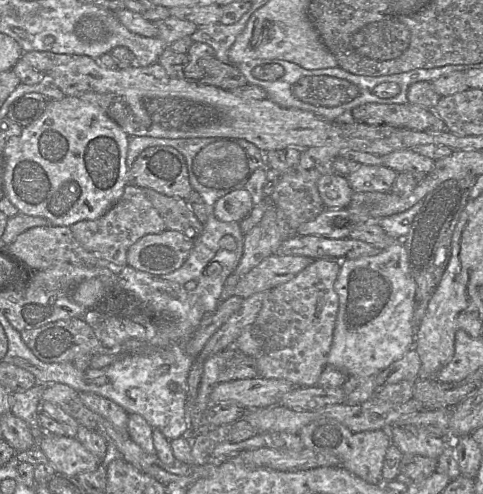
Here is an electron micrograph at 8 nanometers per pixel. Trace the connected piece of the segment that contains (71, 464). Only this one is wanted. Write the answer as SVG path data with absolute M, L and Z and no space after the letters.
M44 434L38 447L56 472L71 477L94 471L100 464L77 438L67 435Z

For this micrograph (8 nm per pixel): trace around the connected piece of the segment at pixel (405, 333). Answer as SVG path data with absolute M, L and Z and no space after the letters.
M402 239L375 256L341 261L334 290L338 295L338 312L327 365L348 377L377 376L414 348L416 282Z

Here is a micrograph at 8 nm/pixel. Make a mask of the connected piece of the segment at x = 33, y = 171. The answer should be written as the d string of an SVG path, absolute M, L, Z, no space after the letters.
M66 96L61 100L50 100L43 114L23 127L19 136L12 137L3 151L4 157L4 186L5 195L10 202L19 210L19 213L28 216L43 217L50 221L52 226L68 226L88 220L96 220L102 217L123 195L128 184L128 170L126 164L130 136L102 109L89 102L80 100L74 96Z

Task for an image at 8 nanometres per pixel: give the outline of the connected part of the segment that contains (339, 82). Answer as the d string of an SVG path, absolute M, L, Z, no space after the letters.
M328 75L302 77L293 86L293 94L299 100L321 107L348 103L359 92L359 88L348 80Z

